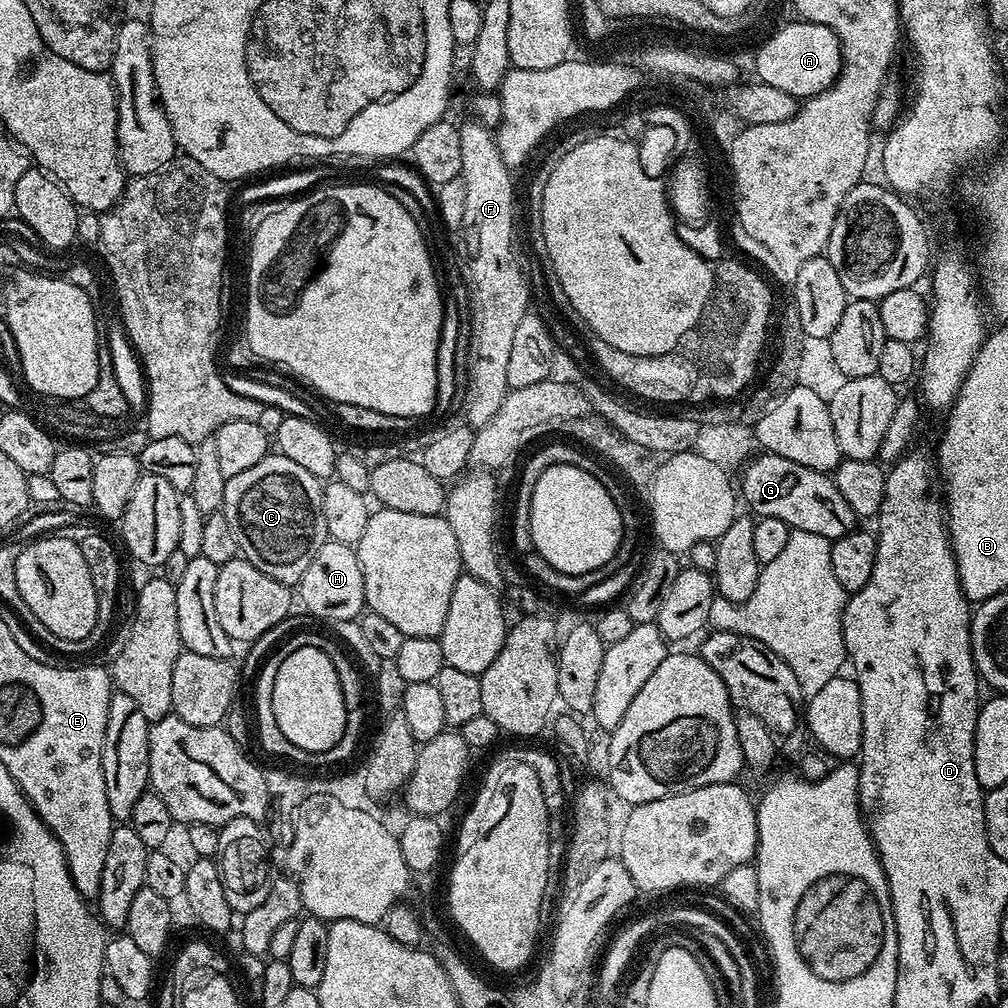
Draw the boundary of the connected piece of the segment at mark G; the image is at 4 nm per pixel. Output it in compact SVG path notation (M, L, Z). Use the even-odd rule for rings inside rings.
M769 452L759 454L760 456L755 455L745 463L742 486L740 485L741 499L746 500L751 508L749 511L755 517L779 518L782 522L786 522L793 531L805 530L810 534L822 534L822 538L830 541L842 538L848 532L857 531L858 517L854 514L854 510L850 510L850 502L846 502L846 498L842 498L835 479L829 473L811 470L809 467L791 462L788 458L782 458L781 455Z

